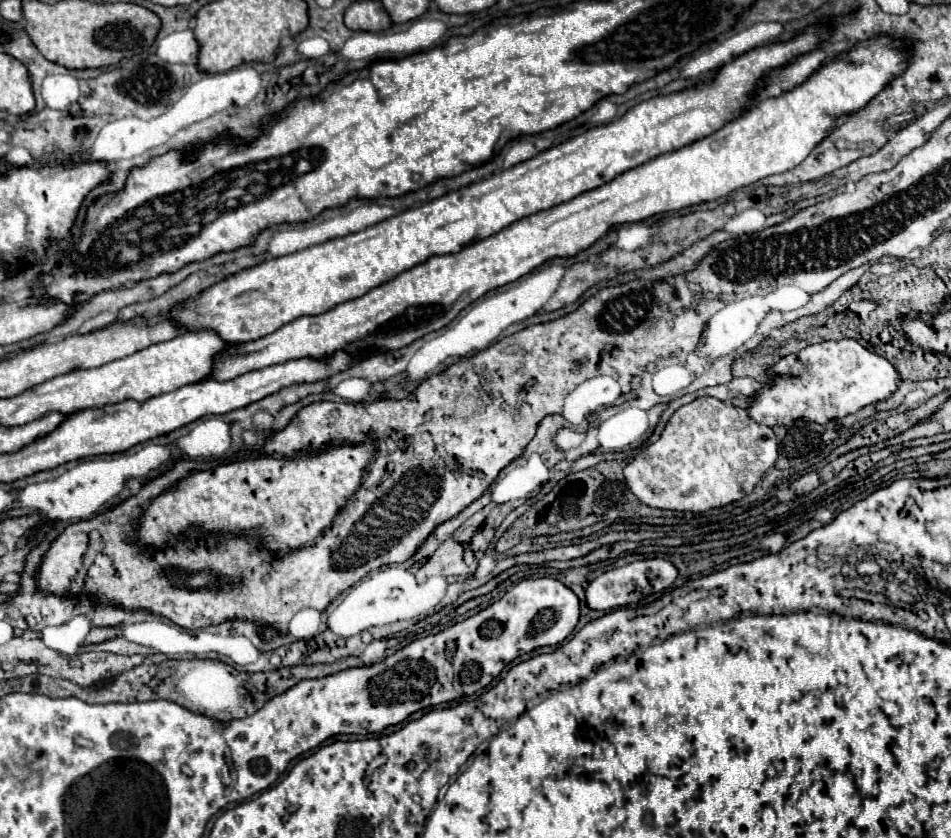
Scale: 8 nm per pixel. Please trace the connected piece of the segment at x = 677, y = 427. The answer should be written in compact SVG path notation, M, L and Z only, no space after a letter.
M702 396L680 406L658 442L650 444L624 468L636 498L652 508L704 512L742 500L754 490L778 458L778 442L770 426L754 422L744 408Z

